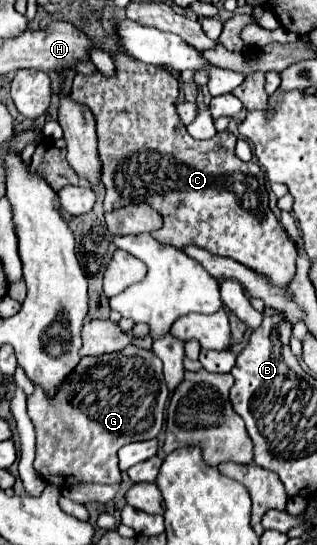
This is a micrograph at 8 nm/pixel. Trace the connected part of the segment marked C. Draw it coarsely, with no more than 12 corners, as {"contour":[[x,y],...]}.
{"contour":[[113,56],[77,74],[105,212],[149,204],[151,235],[283,286],[295,242],[229,130],[195,140],[179,82]]}

